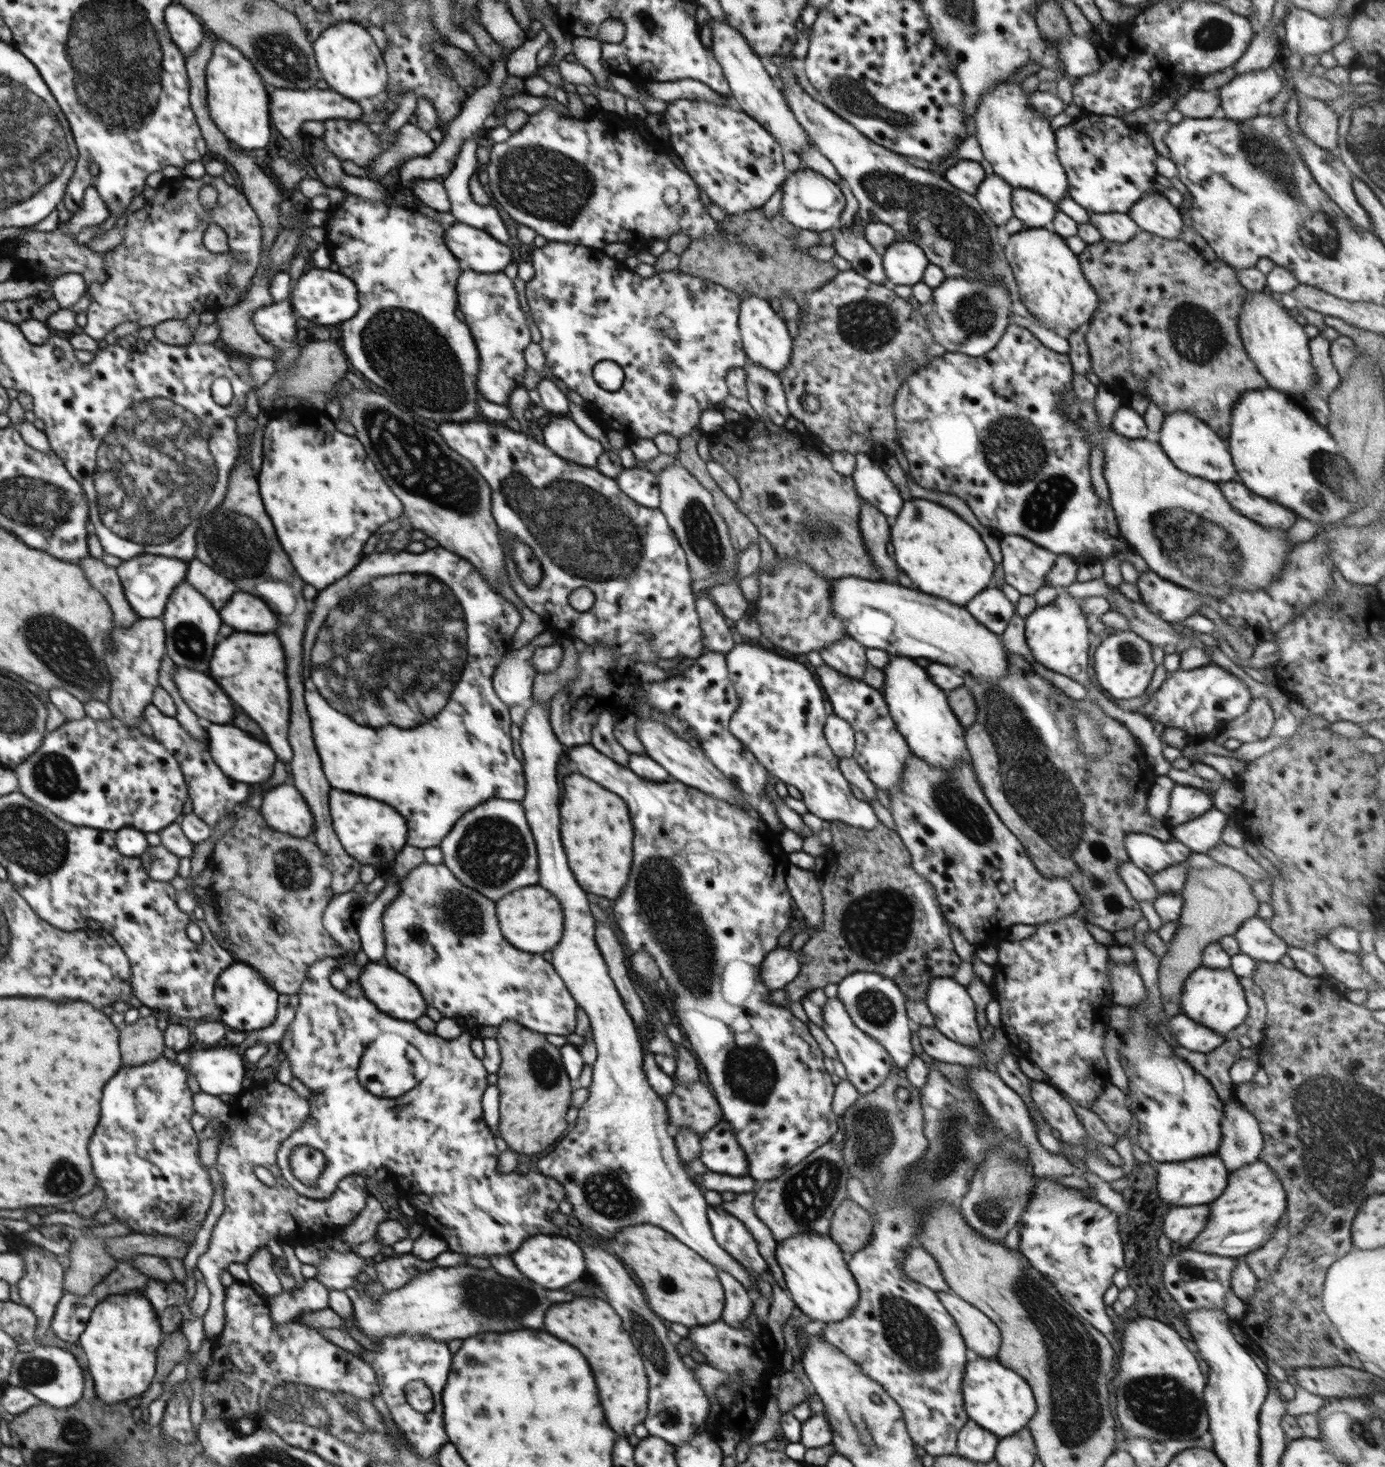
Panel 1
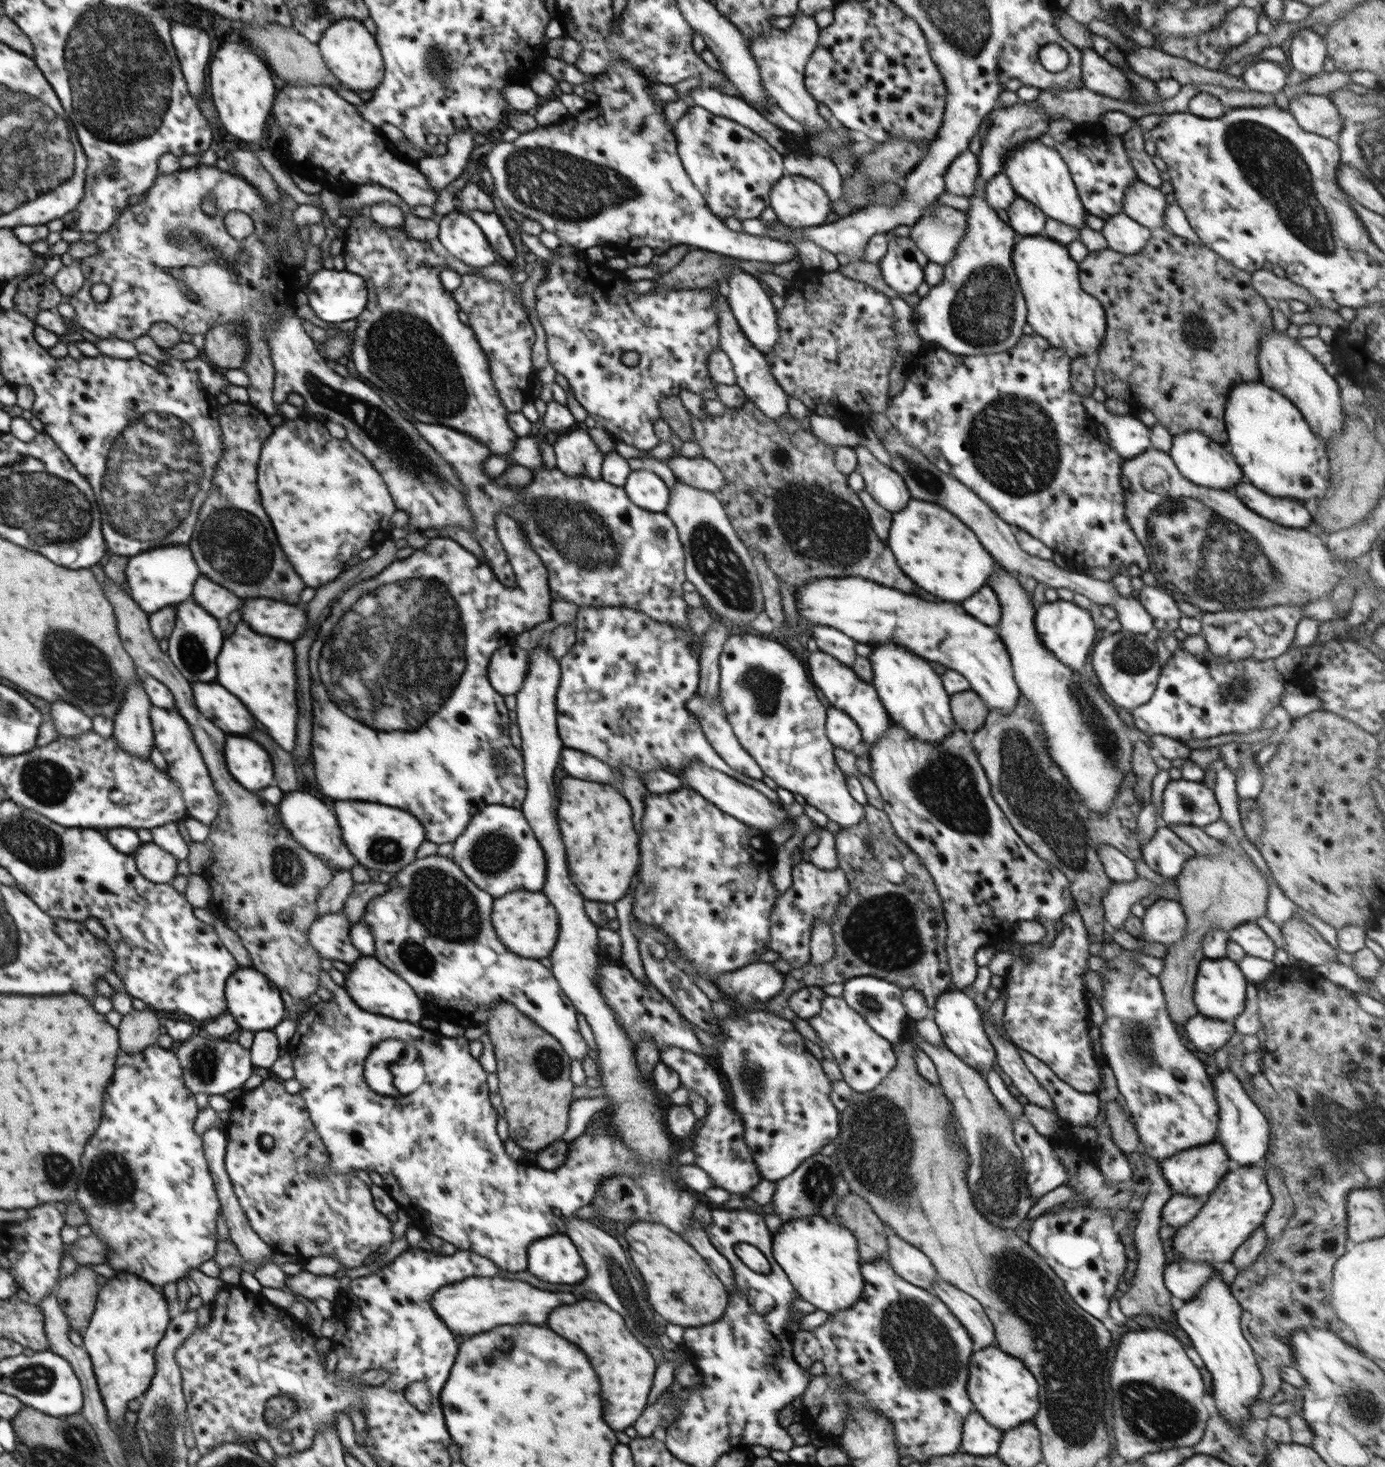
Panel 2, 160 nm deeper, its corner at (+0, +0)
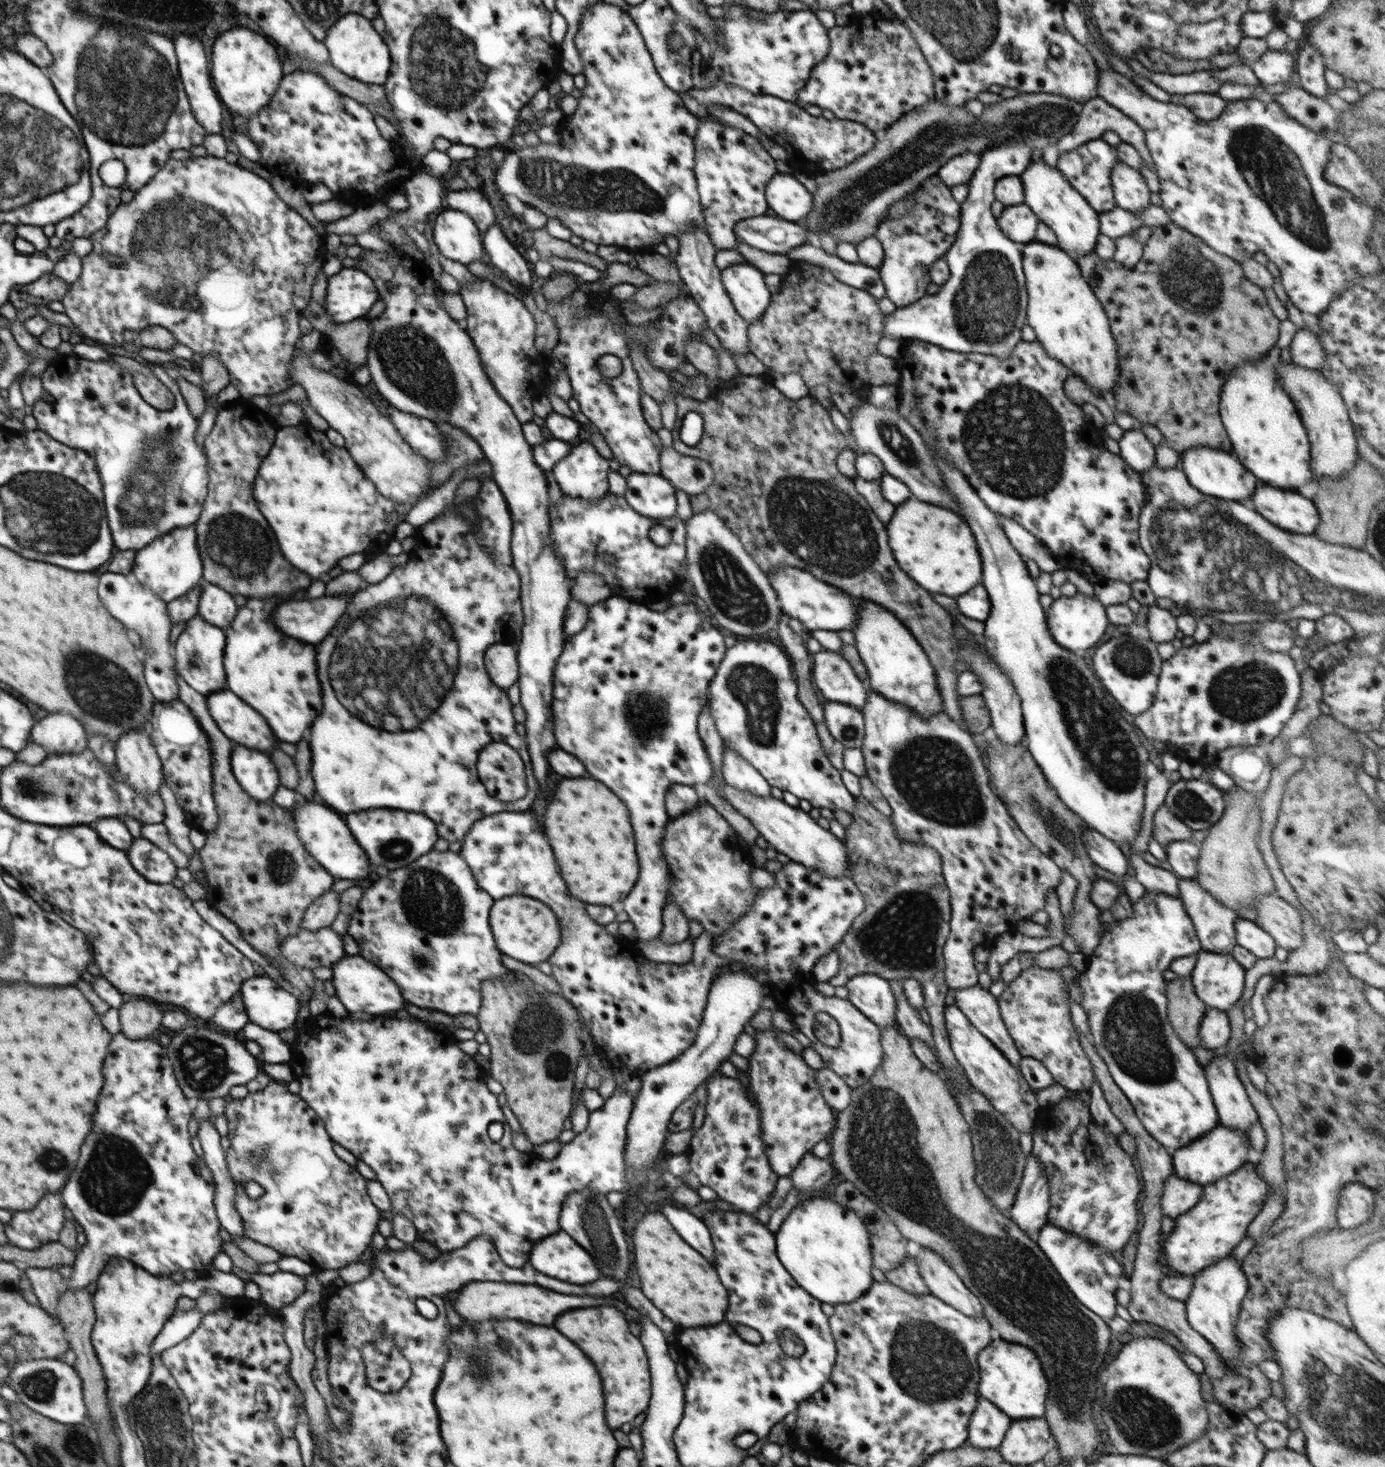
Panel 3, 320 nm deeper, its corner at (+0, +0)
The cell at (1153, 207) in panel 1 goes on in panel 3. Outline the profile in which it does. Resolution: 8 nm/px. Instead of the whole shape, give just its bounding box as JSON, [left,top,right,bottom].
[1109,162,1150,213]

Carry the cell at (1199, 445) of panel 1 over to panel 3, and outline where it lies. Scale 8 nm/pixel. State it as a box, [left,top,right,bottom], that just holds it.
[1180,446,1260,500]

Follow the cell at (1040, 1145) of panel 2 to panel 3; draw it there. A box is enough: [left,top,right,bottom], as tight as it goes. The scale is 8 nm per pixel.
[1009,1154,1051,1238]

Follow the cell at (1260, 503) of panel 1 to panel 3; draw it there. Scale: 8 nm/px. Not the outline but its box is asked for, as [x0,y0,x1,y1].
[1251,484,1320,535]

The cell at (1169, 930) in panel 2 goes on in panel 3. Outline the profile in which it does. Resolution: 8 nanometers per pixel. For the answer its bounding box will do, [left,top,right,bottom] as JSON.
[1077,893,1219,1152]

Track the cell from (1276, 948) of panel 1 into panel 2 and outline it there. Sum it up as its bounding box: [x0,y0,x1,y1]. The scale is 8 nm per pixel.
[1228,921,1276,960]

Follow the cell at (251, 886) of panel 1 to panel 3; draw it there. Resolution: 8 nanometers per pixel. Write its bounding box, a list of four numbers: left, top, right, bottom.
[177,673,336,1010]

